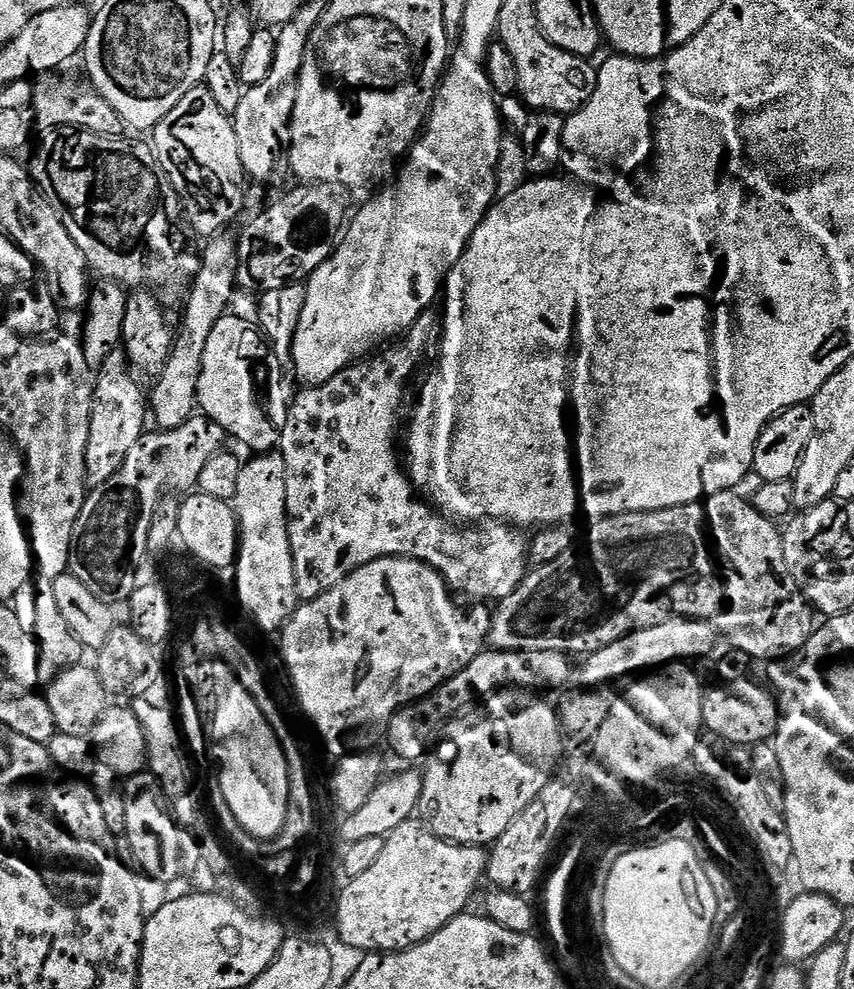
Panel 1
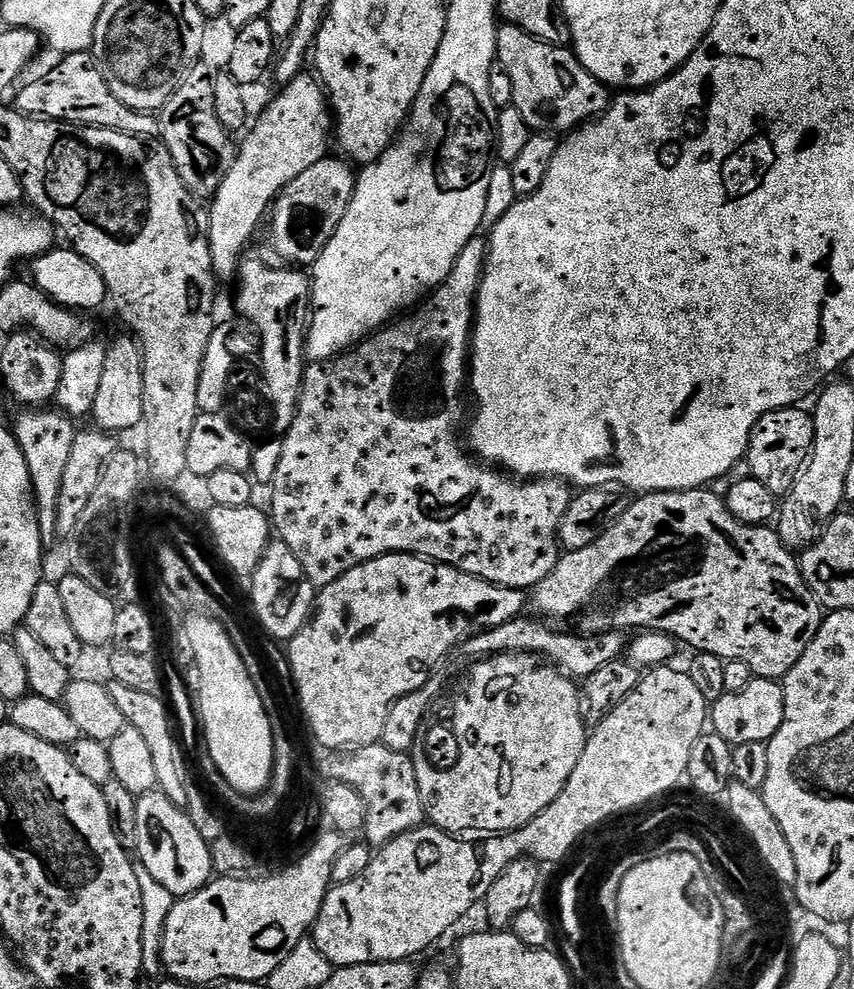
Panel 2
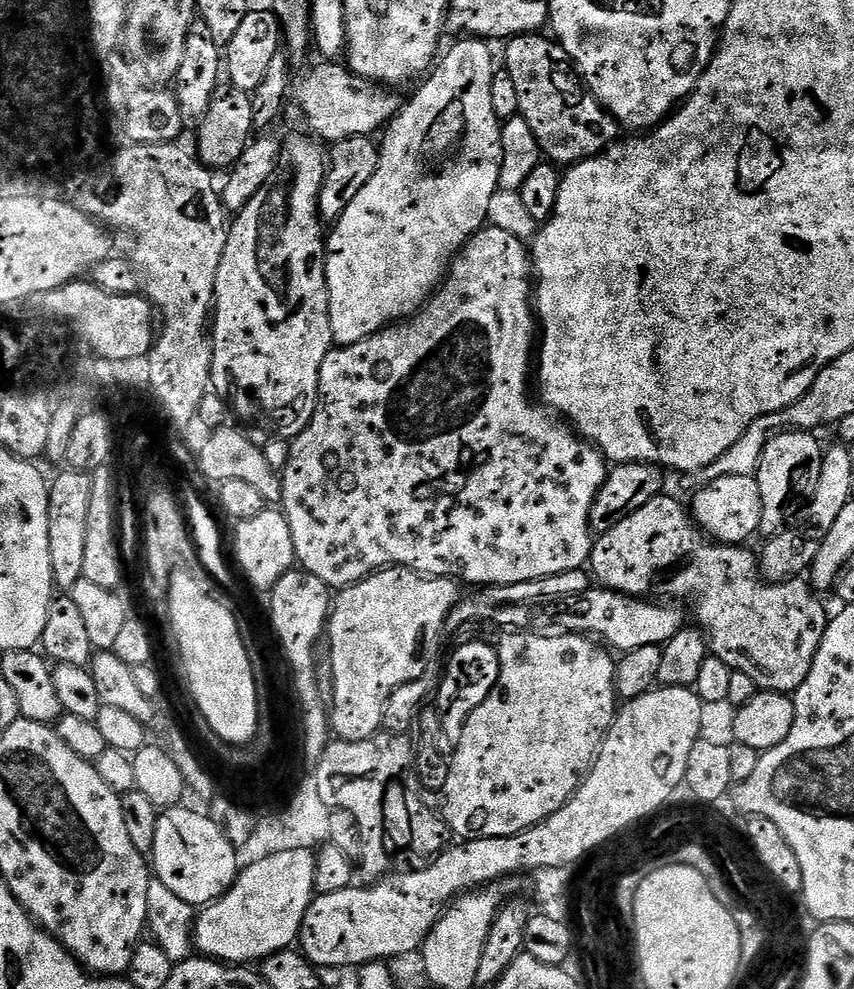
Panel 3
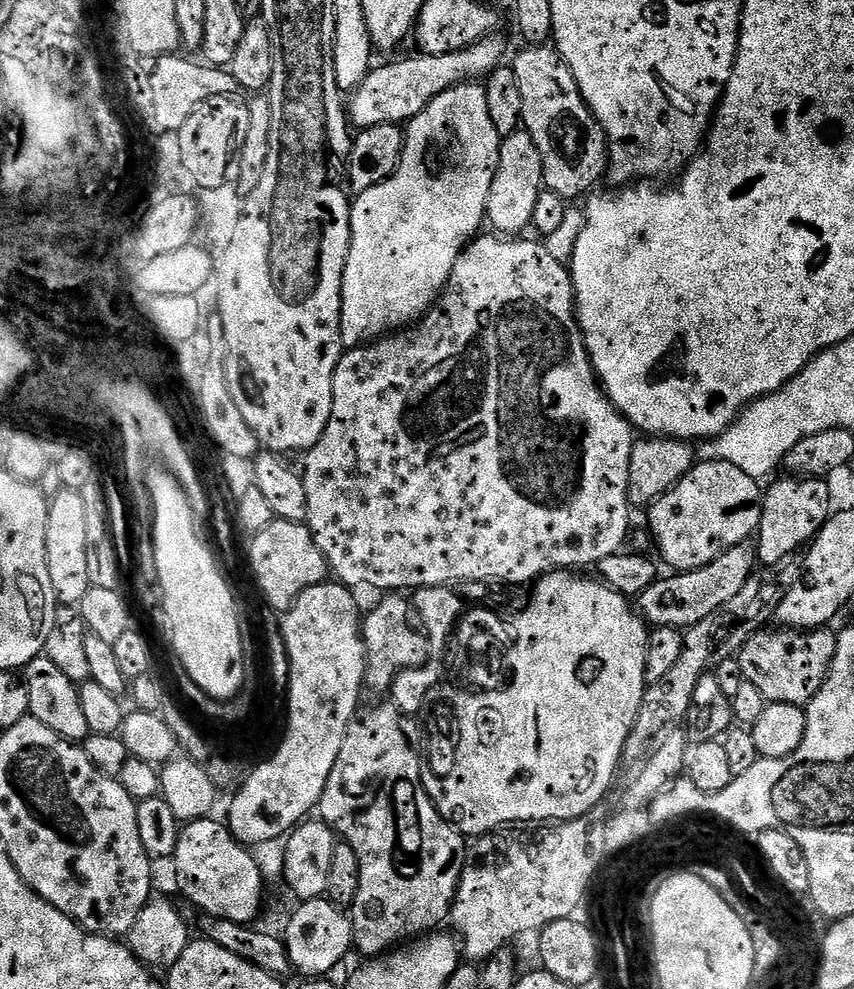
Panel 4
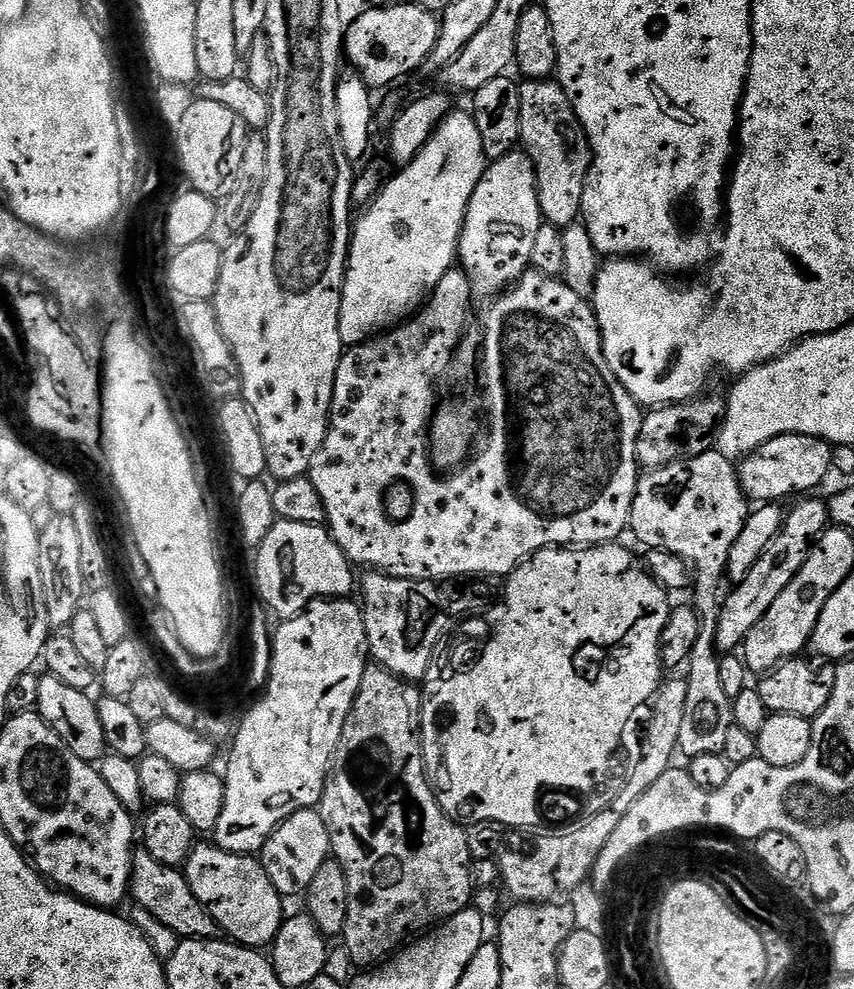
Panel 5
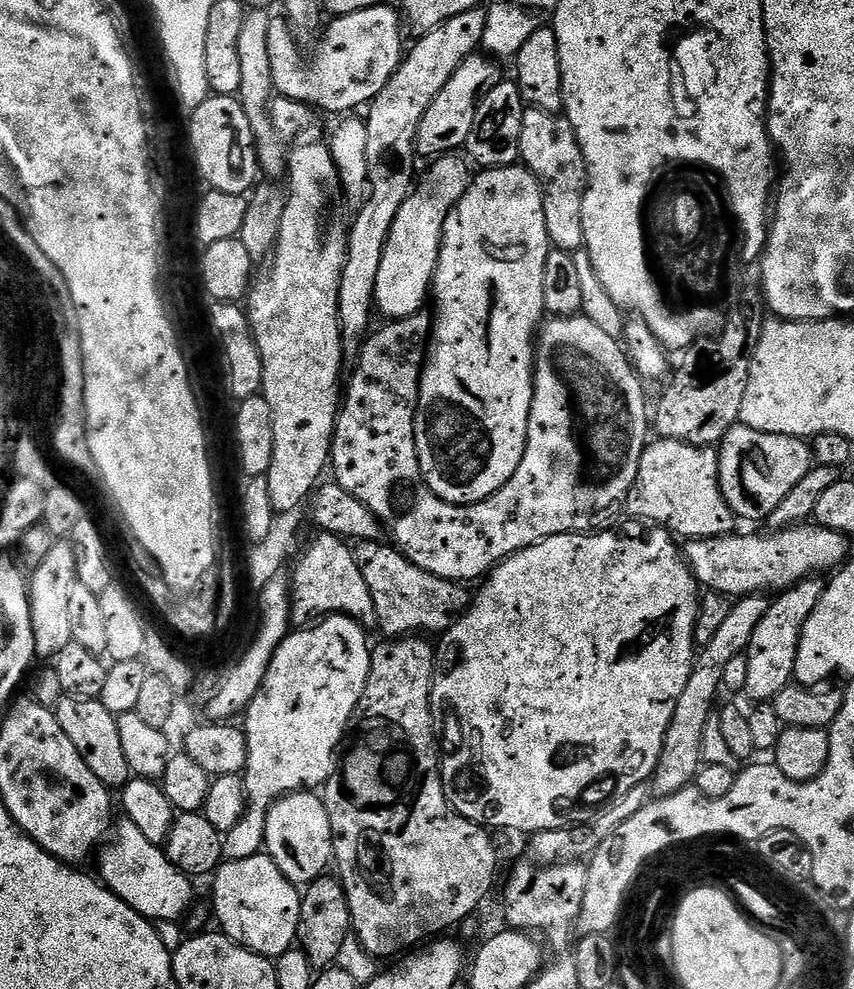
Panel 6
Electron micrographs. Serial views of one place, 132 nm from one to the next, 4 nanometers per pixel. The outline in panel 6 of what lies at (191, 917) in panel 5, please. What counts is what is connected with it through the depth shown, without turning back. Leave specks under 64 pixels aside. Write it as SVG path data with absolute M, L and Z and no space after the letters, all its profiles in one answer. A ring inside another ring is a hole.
M127 822L117 823L114 835L99 849L99 856L98 876L104 887L122 898L126 906L138 910L138 914L153 922L180 922L189 915L194 904L193 881L185 872L174 867L168 861L167 851L145 838L138 826Z

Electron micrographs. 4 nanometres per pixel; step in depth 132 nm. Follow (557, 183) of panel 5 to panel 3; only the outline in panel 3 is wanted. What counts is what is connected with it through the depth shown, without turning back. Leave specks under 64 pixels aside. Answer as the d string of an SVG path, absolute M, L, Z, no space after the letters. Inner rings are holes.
M544 34L516 36L503 45L503 67L514 78L514 90L518 93L520 110L518 115L534 130L534 138L538 138L541 153L557 166L571 166L606 152L611 144L616 143L621 135L621 125L597 102L595 96L588 91L579 71L574 67L566 50L555 39L547 40Z

